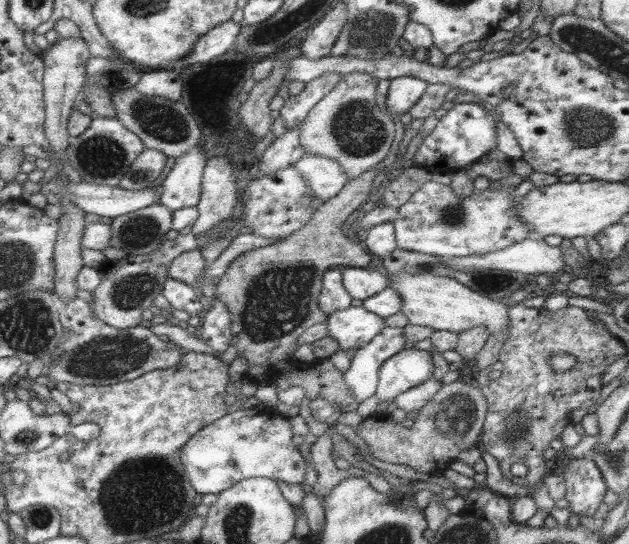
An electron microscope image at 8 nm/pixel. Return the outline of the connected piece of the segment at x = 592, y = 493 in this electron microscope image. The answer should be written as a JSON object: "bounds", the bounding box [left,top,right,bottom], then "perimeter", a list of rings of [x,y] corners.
{"bounds":[561,456,607,516],"perimeter":[[[587,456],[571,458],[561,477],[565,482],[568,511],[579,516],[592,516],[607,490],[596,464]]]}

